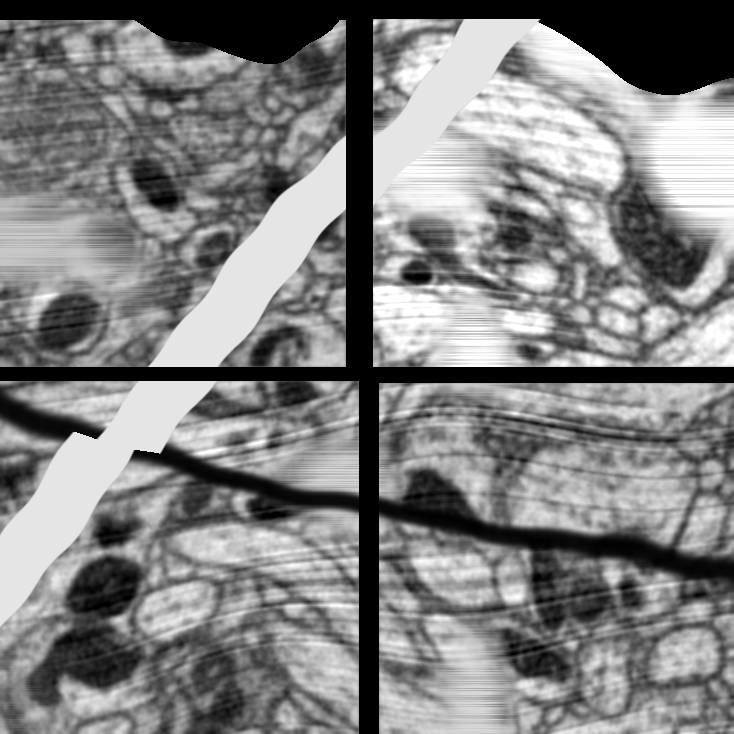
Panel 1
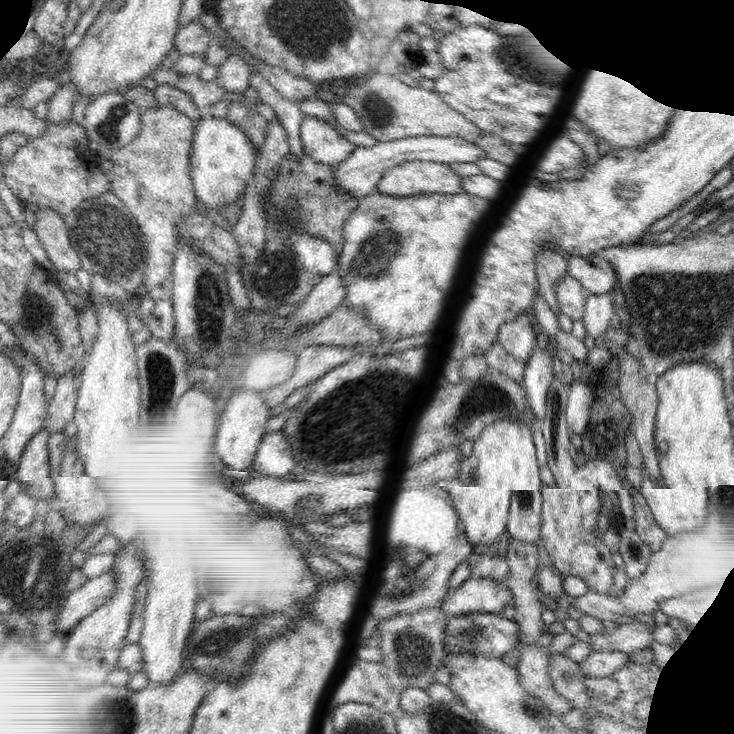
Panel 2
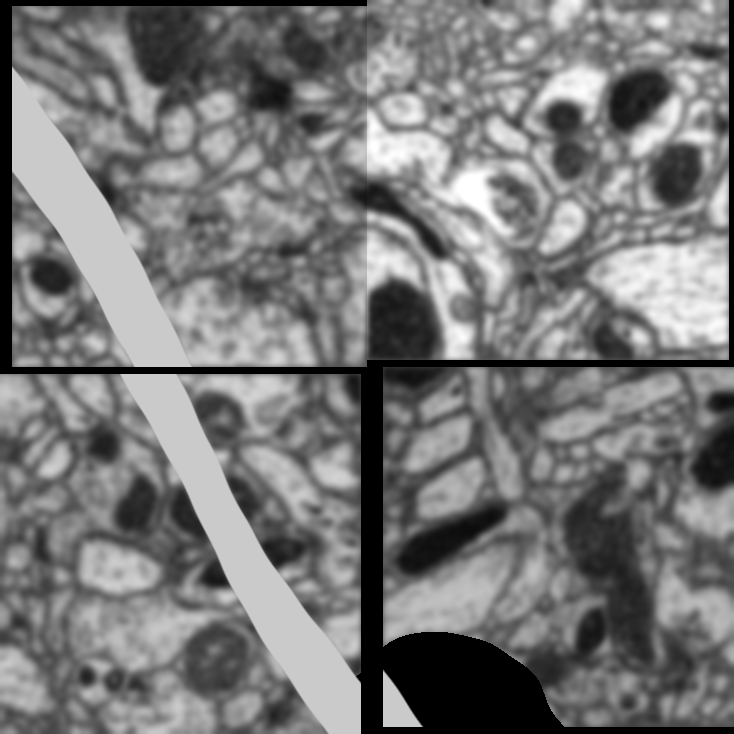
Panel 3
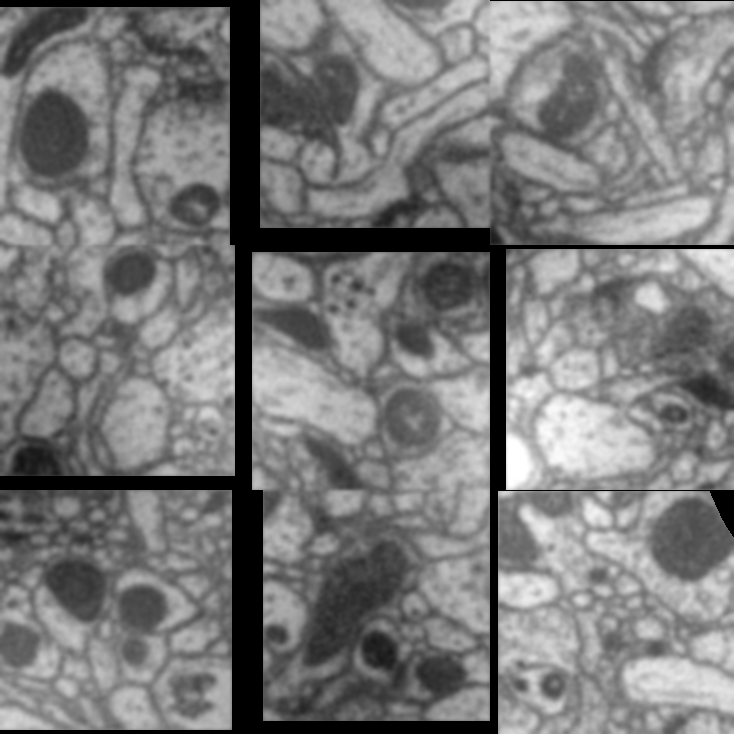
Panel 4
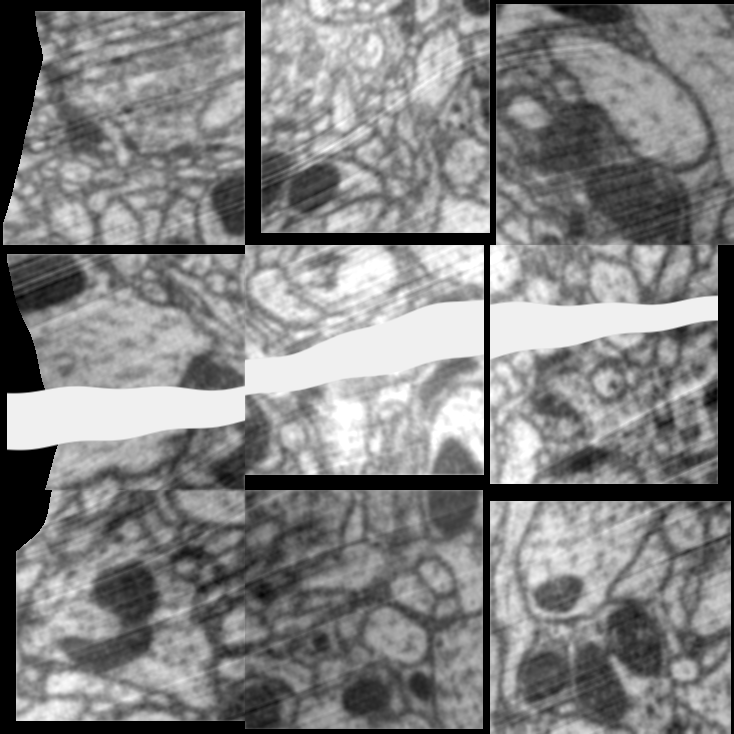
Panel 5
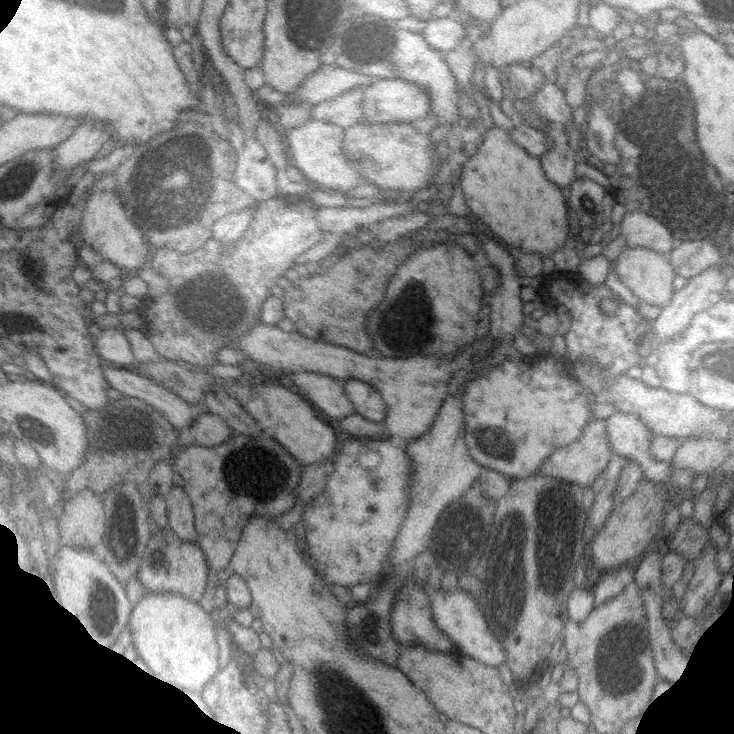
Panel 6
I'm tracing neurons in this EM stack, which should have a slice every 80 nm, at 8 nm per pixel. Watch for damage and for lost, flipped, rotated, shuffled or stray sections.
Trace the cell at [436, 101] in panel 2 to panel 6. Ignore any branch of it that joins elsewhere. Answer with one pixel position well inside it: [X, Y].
[633, 528]

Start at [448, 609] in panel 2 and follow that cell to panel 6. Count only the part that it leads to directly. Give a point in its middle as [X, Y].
[392, 102]

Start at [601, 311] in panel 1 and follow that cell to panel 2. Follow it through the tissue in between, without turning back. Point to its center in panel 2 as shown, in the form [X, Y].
[570, 293]

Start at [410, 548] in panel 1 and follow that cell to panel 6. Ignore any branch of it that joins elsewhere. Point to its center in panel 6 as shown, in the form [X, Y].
[325, 394]

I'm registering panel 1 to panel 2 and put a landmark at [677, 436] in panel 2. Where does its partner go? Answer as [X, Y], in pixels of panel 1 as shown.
[556, 154]

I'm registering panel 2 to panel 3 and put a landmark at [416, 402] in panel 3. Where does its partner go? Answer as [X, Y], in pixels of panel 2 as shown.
[291, 420]

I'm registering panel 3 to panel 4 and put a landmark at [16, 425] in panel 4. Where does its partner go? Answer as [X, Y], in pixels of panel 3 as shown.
[125, 411]

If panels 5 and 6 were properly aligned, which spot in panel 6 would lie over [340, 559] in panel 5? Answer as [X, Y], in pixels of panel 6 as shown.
[239, 331]

